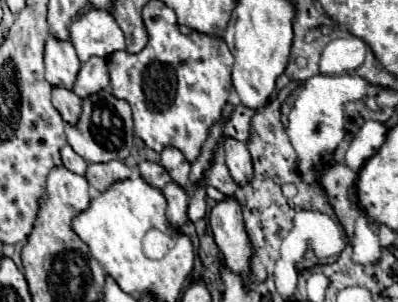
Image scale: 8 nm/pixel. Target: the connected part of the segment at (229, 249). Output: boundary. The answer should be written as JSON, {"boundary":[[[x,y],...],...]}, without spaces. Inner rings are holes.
{"boundary":[[[225,197],[225,201],[217,201],[217,205],[209,213],[209,223],[227,267],[247,277],[253,247],[245,233],[239,201],[235,197]]]}

